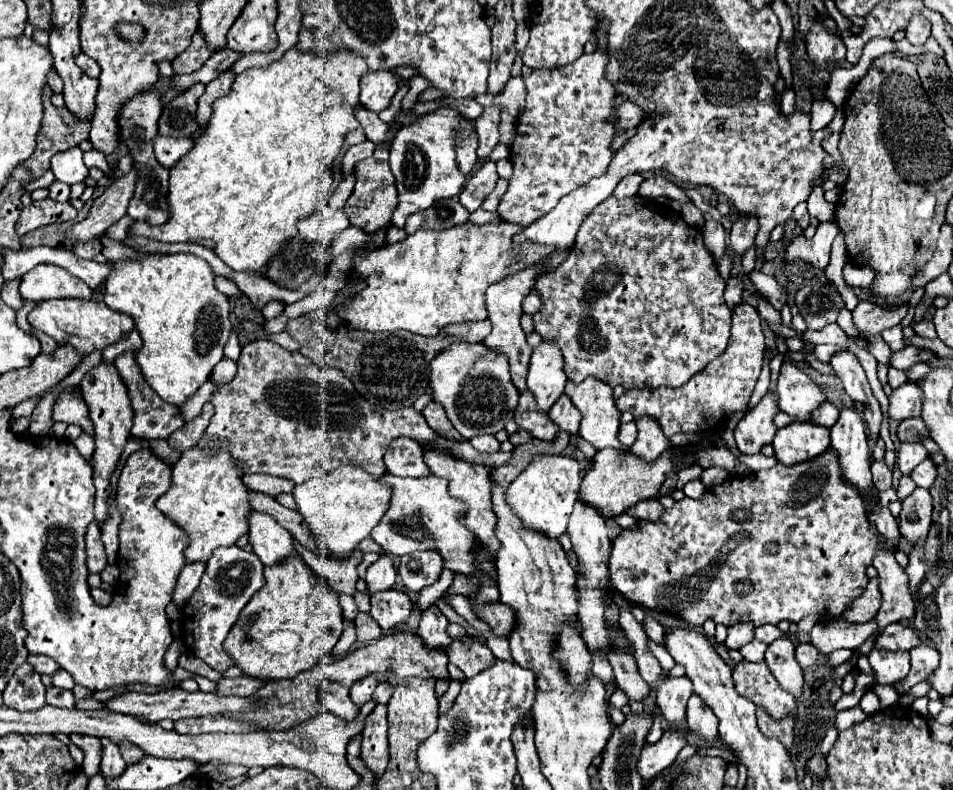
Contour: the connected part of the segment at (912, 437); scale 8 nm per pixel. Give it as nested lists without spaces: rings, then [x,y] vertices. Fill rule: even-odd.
[[[920,416],[900,422],[898,430],[896,430],[896,436],[900,442],[922,442],[922,438],[928,434],[930,434],[930,430],[926,428],[926,424]]]

